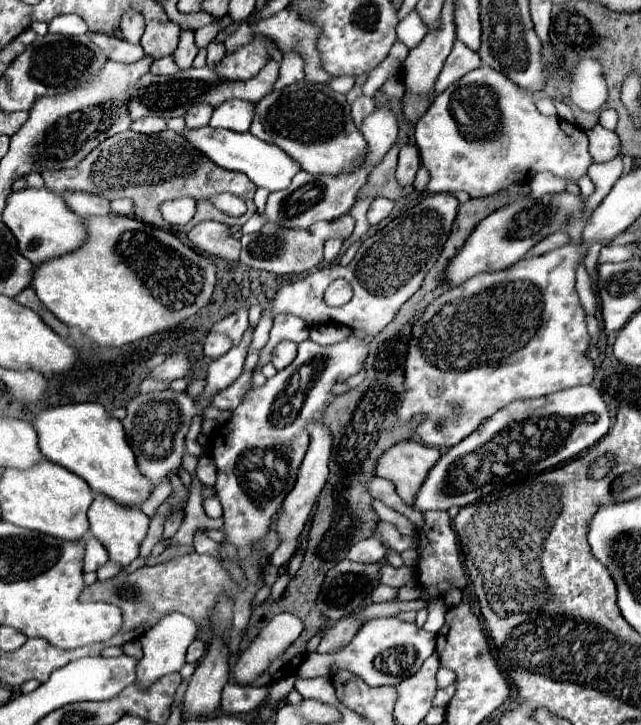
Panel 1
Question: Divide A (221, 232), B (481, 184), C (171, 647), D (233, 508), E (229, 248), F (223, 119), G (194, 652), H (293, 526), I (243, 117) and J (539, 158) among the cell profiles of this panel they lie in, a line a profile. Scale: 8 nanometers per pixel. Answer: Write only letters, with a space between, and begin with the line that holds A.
A E
B J
C
D
F I
G
H

